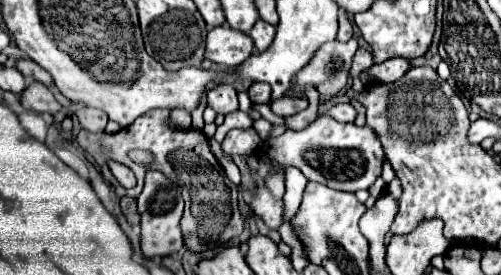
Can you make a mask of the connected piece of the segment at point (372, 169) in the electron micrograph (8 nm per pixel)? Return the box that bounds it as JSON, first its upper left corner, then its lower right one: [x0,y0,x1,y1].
[263,114,385,198]

